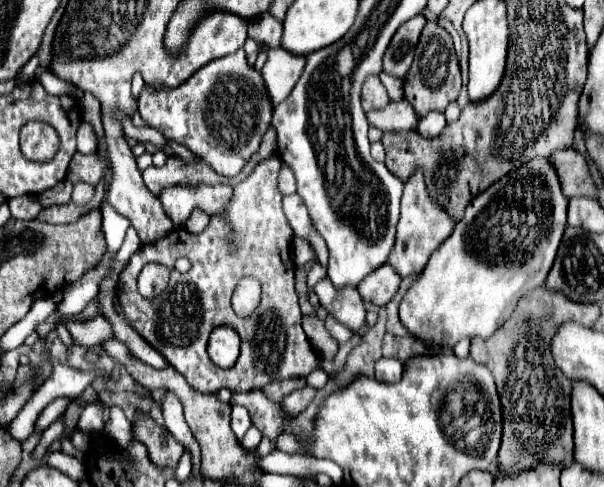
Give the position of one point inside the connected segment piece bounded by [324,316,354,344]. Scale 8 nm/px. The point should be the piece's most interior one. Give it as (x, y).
(339, 331)

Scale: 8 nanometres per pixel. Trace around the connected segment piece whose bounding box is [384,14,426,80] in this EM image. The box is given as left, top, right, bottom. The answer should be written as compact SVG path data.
M418 14L398 28L398 32L390 40L388 52L384 54L384 72L386 74L392 74L392 76L404 80L404 76L410 70L410 64L414 58L414 48L416 48L416 42L420 38L424 24L426 24L426 18Z

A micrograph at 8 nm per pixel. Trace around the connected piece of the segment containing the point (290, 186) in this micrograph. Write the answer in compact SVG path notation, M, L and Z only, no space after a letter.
M282 164L282 172L280 172L280 192L282 194L294 194L296 192L296 180L294 180L294 176L292 176L292 170L286 166L286 164Z

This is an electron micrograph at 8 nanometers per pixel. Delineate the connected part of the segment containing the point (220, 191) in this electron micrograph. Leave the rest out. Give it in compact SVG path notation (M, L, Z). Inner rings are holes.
M172 186L160 194L160 202L174 222L174 226L184 226L192 210L202 210L208 216L222 216L232 198L232 186Z

